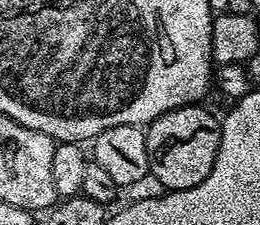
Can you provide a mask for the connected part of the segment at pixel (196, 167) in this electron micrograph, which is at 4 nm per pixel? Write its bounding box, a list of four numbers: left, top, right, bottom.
[144,104,221,191]

